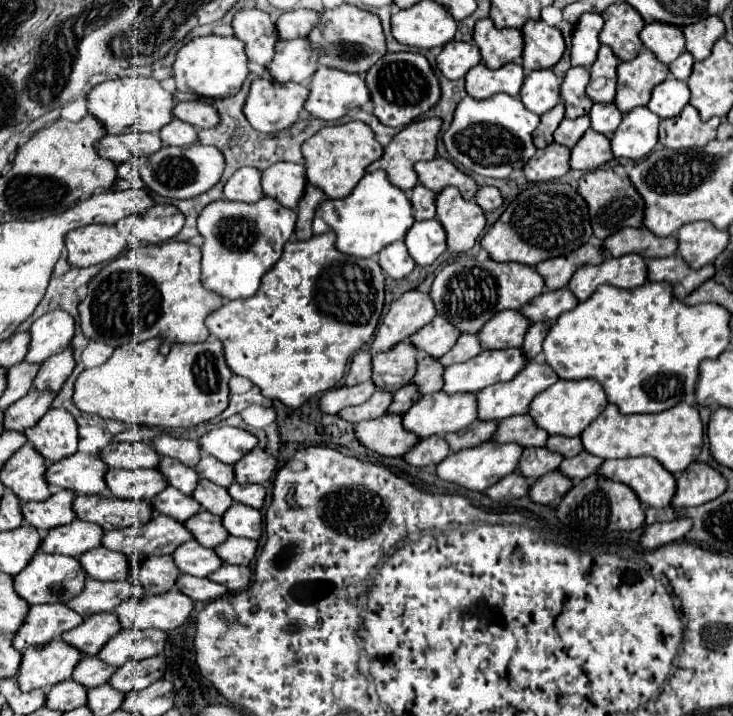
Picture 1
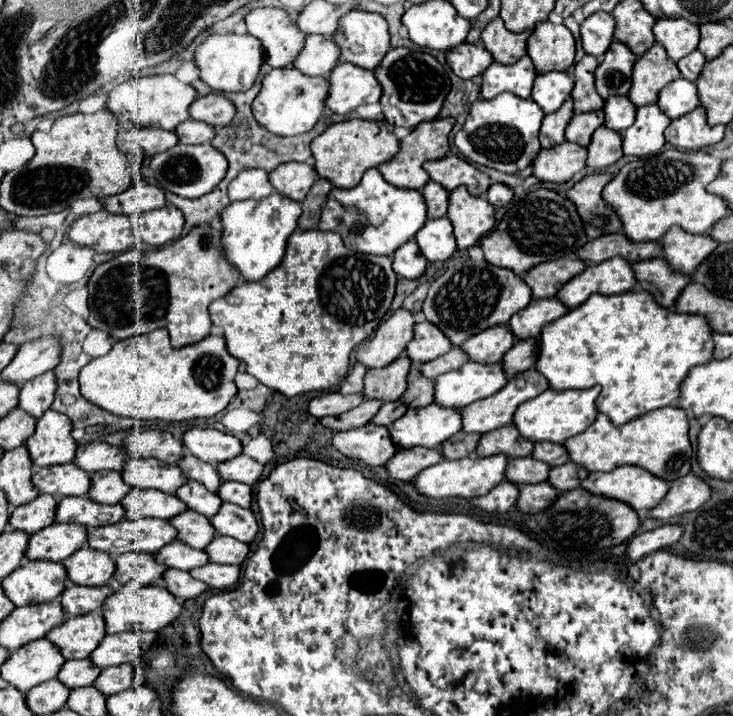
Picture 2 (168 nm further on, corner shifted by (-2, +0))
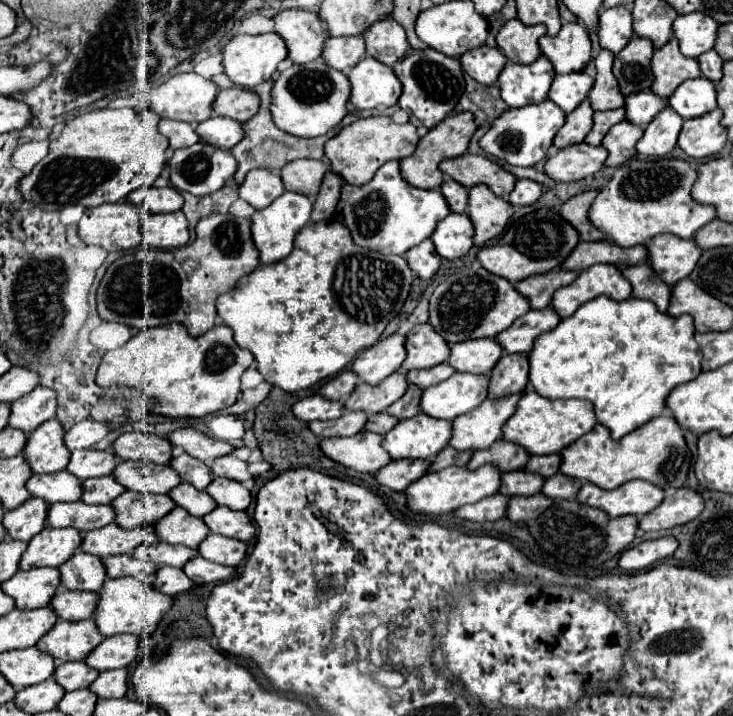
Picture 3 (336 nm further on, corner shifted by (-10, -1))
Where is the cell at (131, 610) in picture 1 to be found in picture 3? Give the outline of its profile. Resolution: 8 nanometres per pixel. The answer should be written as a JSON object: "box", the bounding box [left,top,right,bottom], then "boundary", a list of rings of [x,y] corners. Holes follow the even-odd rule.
{"box":[96,577,174,637],"boundary":[[[118,577],[108,579],[98,599],[96,609],[96,625],[104,637],[112,637],[118,633],[132,633],[132,635],[148,635],[156,631],[162,617],[172,609],[174,597],[158,591],[156,587],[146,585],[136,577]]]}

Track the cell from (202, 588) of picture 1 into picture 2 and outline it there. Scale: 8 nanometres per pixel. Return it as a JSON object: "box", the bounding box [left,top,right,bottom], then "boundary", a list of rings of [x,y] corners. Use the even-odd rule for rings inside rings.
{"box":[162,568,208,600],"boundary":[[[168,568],[168,572],[164,572],[162,576],[164,586],[178,598],[178,600],[190,600],[200,596],[208,586],[202,584],[200,580],[192,578],[188,572],[180,572],[174,568]]]}

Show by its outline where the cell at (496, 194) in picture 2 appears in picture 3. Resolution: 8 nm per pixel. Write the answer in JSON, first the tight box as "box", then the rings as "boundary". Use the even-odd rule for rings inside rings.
{"box":[508,179,542,205],"boundary":[[[520,179],[516,181],[512,193],[508,195],[508,201],[512,205],[532,205],[540,195],[542,195],[542,185],[538,185],[536,181],[530,179]]]}

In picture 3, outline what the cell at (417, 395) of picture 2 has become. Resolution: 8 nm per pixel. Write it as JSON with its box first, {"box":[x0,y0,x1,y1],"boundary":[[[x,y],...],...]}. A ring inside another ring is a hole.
{"box":[386,385,422,419],"boundary":[[[410,385],[406,389],[406,393],[396,401],[392,403],[386,411],[394,417],[400,417],[400,419],[408,419],[408,417],[414,417],[418,413],[422,413],[420,409],[420,399],[422,399],[422,389],[416,387],[416,385]]]}

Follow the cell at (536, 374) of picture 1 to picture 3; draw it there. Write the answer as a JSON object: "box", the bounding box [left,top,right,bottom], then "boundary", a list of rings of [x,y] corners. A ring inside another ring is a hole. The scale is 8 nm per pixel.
{"box":[452,393,524,449],"boundary":[[[514,393],[512,397],[486,399],[478,409],[464,413],[452,421],[452,441],[454,449],[488,449],[496,439],[502,437],[502,427],[514,415],[518,401],[524,393]]]}

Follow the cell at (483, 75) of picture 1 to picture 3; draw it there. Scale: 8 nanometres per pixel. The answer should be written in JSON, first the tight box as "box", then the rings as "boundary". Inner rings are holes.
{"box":[498,55,554,107],"boundary":[[[540,55],[530,65],[508,63],[498,77],[500,97],[508,107],[524,107],[546,99],[550,83],[554,79],[552,63]]]}

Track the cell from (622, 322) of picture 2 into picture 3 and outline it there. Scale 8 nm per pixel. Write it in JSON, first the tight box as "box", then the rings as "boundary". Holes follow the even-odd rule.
{"box":[530,297,702,439],"boundary":[[[596,297],[584,303],[572,317],[562,319],[560,325],[542,333],[530,351],[530,383],[536,393],[548,399],[586,399],[594,403],[598,423],[606,425],[612,439],[638,429],[646,421],[658,417],[666,409],[666,397],[682,383],[696,379],[702,371],[702,347],[694,339],[696,327],[690,315],[670,317],[660,313],[652,301],[630,297],[626,301],[612,301]]]}

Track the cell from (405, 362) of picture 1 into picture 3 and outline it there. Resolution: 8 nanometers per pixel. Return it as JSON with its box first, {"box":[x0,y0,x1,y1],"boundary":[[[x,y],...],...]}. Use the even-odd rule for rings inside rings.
{"box":[344,371,408,413],"boundary":[[[396,371],[392,377],[388,377],[388,381],[382,381],[380,385],[360,383],[354,389],[352,397],[348,397],[344,407],[348,411],[362,409],[366,413],[380,413],[386,411],[394,401],[398,401],[406,393],[406,389],[408,389],[406,373]]]}

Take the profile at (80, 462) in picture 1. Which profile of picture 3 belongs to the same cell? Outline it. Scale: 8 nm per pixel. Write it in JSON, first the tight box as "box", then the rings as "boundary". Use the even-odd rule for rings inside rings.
{"box":[26,471,82,501],"boundary":[[[56,471],[48,475],[32,475],[26,483],[26,489],[44,501],[80,501],[82,499],[82,483],[72,477],[68,471]]]}

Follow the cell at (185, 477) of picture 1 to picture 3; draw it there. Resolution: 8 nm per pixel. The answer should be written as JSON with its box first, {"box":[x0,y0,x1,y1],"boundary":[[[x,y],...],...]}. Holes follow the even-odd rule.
{"box":[112,461,182,493],"boundary":[[[120,461],[112,475],[126,489],[138,493],[170,493],[182,483],[180,475],[170,465],[146,461]]]}

